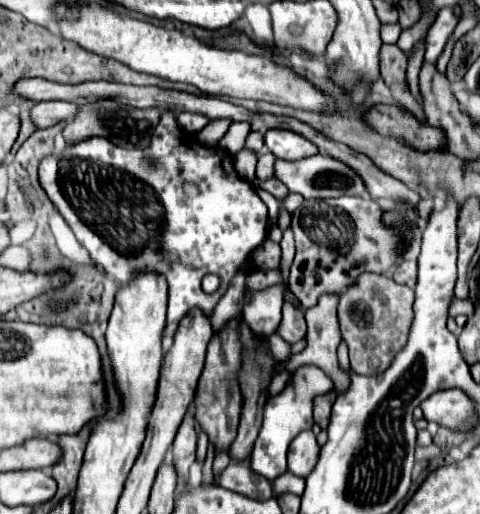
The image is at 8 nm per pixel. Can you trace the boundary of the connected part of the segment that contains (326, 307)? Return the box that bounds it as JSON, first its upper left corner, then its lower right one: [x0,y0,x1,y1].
[281,296,351,392]

